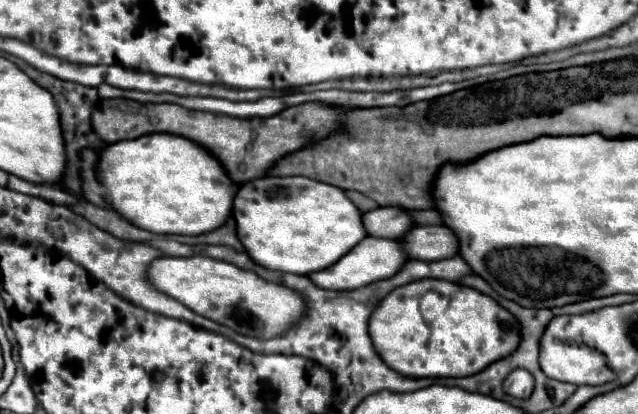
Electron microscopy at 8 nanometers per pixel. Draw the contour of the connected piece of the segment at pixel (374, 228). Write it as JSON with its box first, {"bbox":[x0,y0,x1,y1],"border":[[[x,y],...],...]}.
{"bbox":[362,207,412,237],"border":[[[378,207],[368,211],[364,213],[362,223],[372,237],[402,237],[412,227],[408,213],[398,207]]]}

